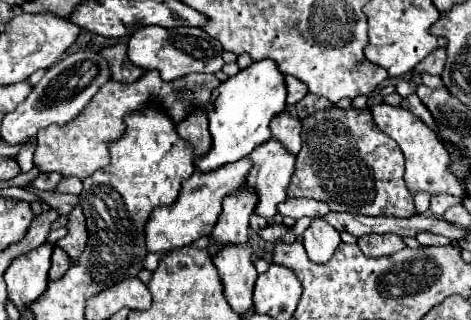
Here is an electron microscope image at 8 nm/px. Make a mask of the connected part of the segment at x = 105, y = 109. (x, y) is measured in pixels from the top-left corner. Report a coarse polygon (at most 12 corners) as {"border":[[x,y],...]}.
{"border":[[156,70],[106,82],[64,126],[36,136],[34,166],[80,180],[108,166],[124,116],[156,100],[178,124],[220,82]]}

